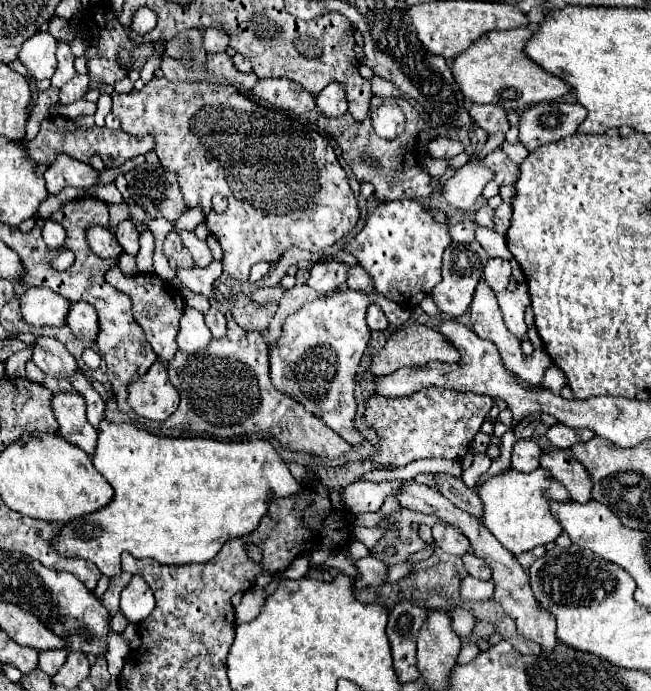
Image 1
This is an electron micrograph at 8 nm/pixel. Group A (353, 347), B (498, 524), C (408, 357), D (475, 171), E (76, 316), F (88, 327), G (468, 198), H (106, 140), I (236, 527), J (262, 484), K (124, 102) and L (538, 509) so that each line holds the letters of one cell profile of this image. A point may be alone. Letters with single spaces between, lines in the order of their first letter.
A
B L
C
D G
E F
H
I J
K

